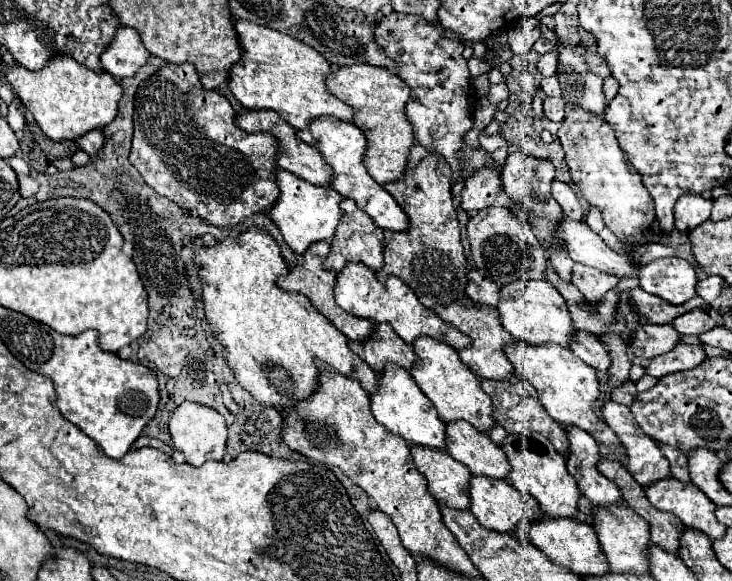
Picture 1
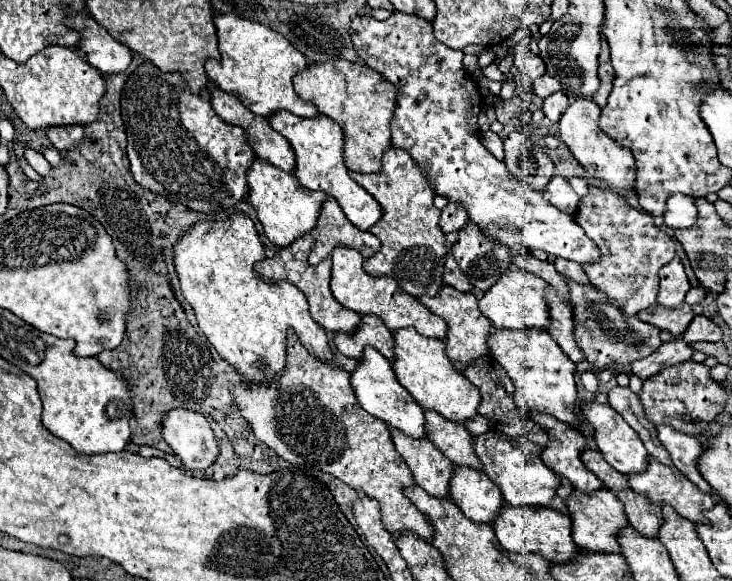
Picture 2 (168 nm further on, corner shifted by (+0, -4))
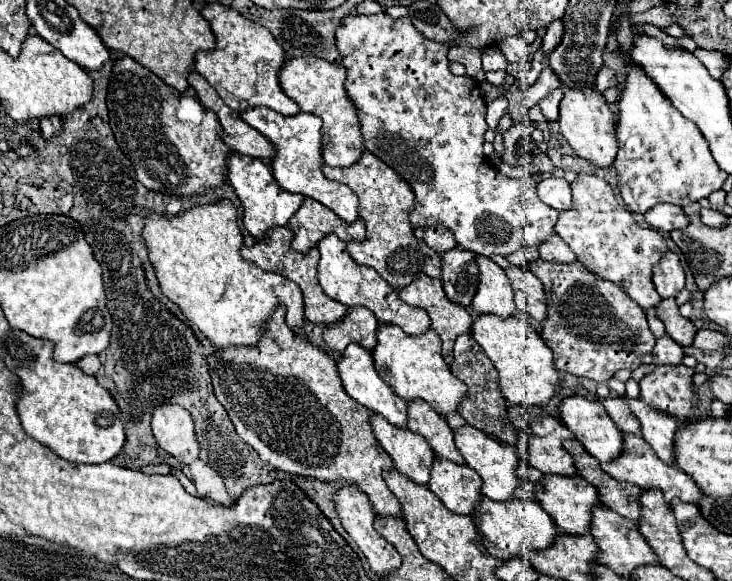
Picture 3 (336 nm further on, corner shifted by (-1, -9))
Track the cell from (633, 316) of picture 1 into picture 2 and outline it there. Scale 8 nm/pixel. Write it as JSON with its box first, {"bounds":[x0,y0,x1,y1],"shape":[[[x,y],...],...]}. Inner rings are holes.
{"bounds":[643,303,695,337],"shape":[[[659,303],[653,307],[647,307],[643,311],[643,321],[653,323],[659,329],[669,329],[673,337],[681,337],[685,333],[685,329],[689,327],[689,323],[693,321],[695,313],[691,309],[691,305],[681,303],[681,307],[661,307]]]}

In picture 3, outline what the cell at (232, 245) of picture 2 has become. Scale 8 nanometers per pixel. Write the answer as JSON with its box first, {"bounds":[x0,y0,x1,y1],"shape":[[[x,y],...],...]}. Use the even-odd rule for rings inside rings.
{"bounds":[142,200,304,348],"shape":[[[228,200],[204,204],[172,218],[148,214],[144,222],[142,236],[162,292],[216,348],[258,344],[266,334],[278,302],[286,306],[286,324],[290,324],[290,330],[304,336],[302,290],[288,278],[276,272],[262,272],[242,258],[240,248],[244,246],[244,236],[234,204]]]}

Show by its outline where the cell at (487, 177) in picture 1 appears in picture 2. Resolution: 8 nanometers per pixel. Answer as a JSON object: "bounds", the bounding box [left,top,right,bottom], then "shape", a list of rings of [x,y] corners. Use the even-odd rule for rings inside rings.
{"bounds":[439,203,469,235],"shape":[[[447,203],[447,207],[441,211],[439,227],[447,235],[447,233],[463,229],[467,225],[467,221],[469,219],[465,217],[465,211],[461,211],[461,207],[457,207],[457,203]]]}

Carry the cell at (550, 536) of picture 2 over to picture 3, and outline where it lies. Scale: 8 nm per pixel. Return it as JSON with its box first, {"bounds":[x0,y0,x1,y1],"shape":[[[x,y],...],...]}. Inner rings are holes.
{"bounds":[474,498,558,560],"shape":[[[484,498],[474,512],[474,522],[478,524],[484,548],[502,560],[510,560],[530,550],[546,550],[558,536],[552,516],[534,500],[514,498],[510,502],[492,502]]]}

